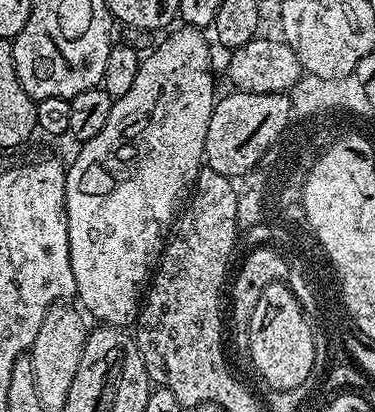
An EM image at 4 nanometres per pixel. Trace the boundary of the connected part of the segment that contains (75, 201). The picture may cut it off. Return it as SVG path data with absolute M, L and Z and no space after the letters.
M173 28L169 37L141 60L134 87L113 100L106 127L79 146L80 154L66 169L75 296L100 320L97 322L108 327L128 327L139 317L146 282L164 252L178 210L205 164L206 127L210 127L212 106L218 100L212 82L212 53L201 30L179 28Z

